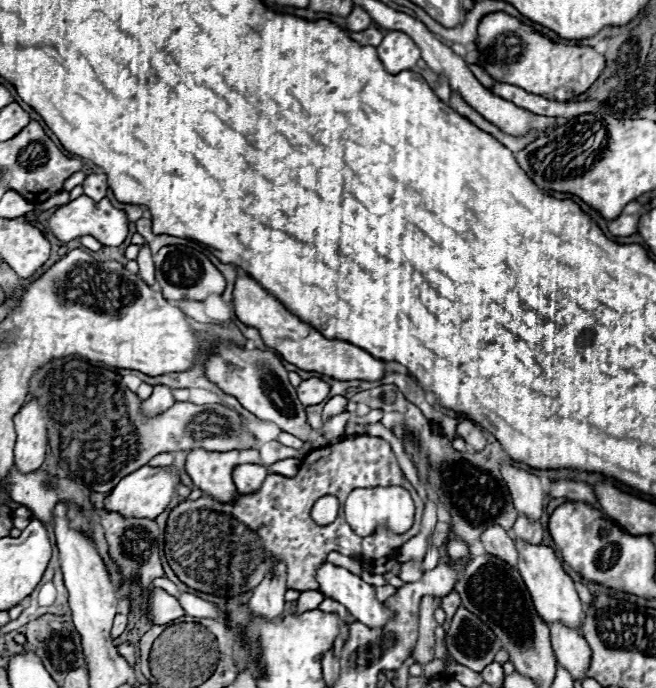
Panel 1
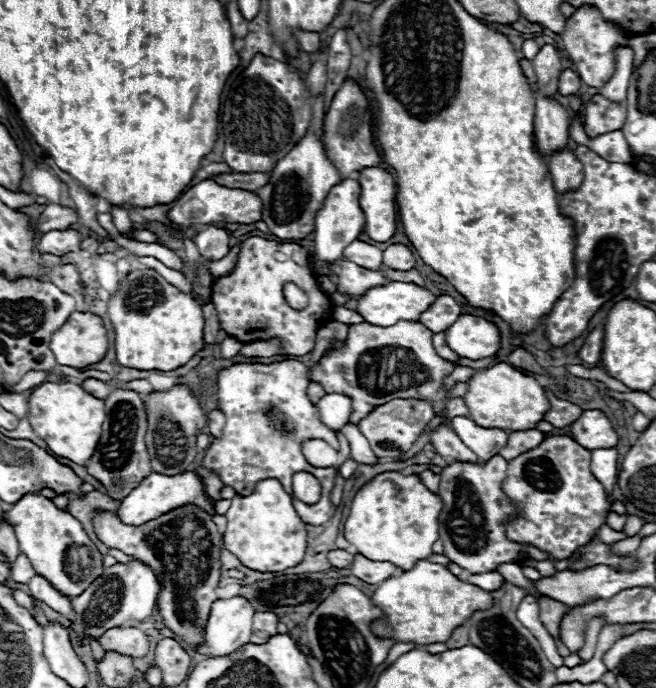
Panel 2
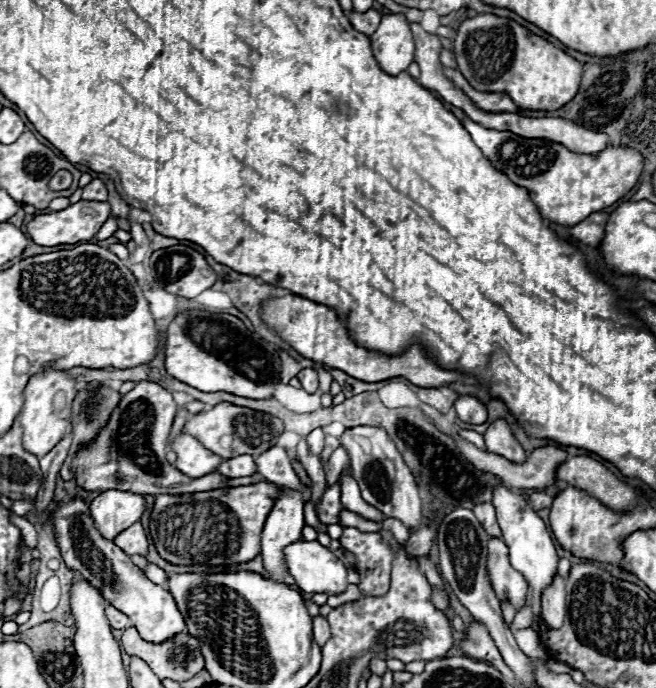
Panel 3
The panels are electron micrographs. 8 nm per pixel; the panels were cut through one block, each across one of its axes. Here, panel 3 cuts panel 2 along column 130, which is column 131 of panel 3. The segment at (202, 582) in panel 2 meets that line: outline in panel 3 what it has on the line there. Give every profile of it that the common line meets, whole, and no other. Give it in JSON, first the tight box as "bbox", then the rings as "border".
{"bbox":[114,524,148,556],"border":[[[132,524],[130,528],[122,530],[116,538],[114,544],[120,546],[128,556],[146,556],[148,554],[148,538],[142,528],[142,524]]]}

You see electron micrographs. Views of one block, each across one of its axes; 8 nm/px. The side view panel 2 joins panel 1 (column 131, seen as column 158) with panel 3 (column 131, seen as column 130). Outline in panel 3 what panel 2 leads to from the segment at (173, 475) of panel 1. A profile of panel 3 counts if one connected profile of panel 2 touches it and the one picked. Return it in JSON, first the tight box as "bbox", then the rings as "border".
{"bbox":[90,490,146,540],"border":[[[106,490],[90,504],[90,514],[104,538],[114,540],[118,532],[140,522],[146,512],[146,498],[134,492]]]}

